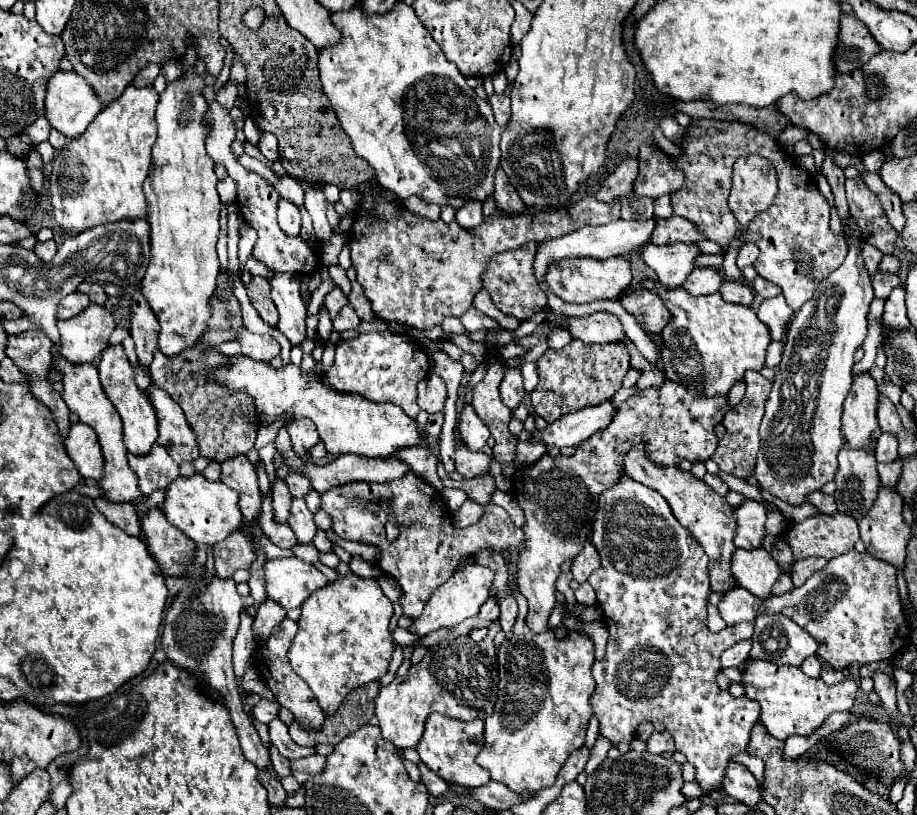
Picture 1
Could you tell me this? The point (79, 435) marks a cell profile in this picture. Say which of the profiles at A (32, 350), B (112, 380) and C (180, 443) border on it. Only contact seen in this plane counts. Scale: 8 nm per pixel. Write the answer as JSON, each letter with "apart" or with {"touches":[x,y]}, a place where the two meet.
{"A":{"touches":[66,433]},"B":"apart","C":"apart"}

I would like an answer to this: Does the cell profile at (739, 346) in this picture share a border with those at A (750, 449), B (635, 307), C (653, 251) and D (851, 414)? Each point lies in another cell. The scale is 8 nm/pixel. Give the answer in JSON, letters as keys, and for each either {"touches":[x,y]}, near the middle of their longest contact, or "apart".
{"A":{"touches":[749,369]},"B":{"touches":[663,304]},"C":{"touches":[666,286]},"D":"apart"}

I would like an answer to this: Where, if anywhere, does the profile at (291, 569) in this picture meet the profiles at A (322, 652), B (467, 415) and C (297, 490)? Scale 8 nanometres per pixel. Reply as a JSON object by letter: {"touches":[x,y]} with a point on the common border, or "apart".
{"A":{"touches":[312,594]},"B":"apart","C":"apart"}

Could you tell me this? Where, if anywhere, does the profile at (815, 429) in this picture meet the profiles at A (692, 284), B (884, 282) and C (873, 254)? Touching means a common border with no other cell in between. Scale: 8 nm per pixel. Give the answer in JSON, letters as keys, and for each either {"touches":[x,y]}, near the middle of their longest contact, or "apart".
{"A":"apart","B":{"touches":[873,286]},"C":{"touches":[862,256]}}

